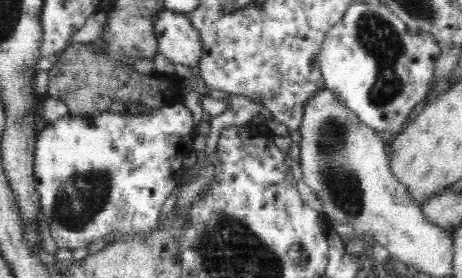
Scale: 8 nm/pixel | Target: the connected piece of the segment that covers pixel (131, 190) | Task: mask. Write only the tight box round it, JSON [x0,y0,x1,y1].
[33,102,194,250]

